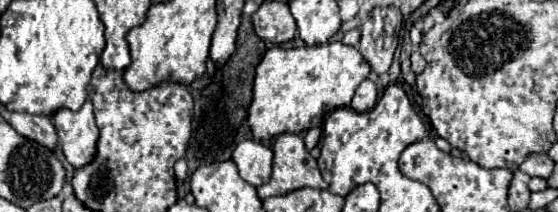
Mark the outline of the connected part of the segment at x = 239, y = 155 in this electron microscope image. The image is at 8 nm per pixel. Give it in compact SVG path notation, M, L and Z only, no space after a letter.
M242 141L232 153L232 161L238 167L238 173L244 181L258 187L268 181L272 173L272 151L260 141Z

